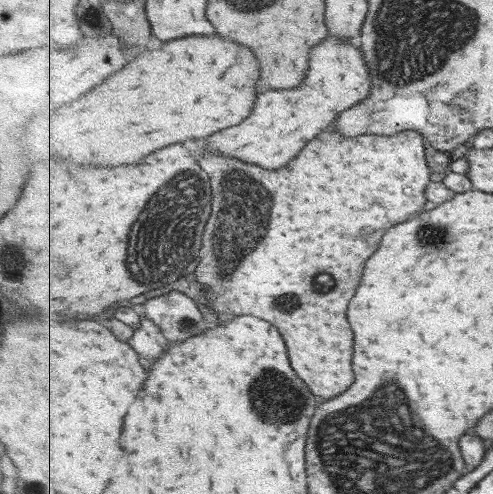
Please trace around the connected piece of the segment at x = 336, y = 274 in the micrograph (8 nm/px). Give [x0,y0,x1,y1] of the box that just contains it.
[193,127,431,401]

